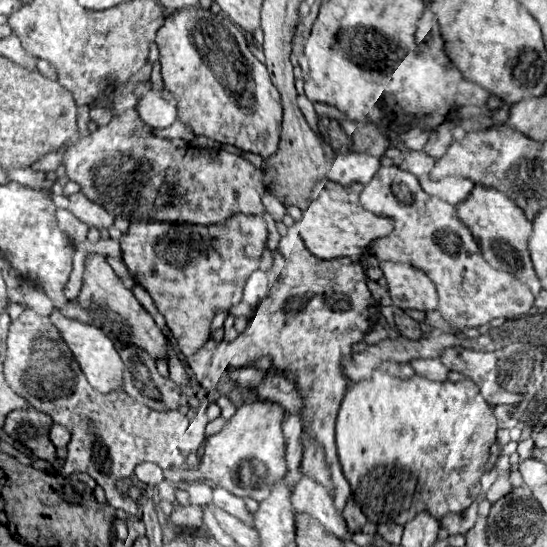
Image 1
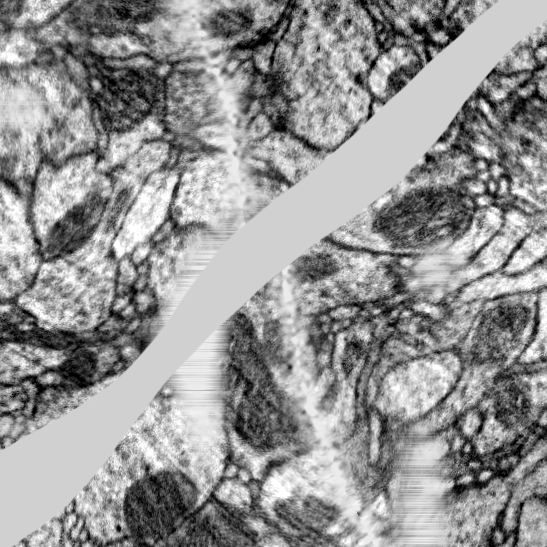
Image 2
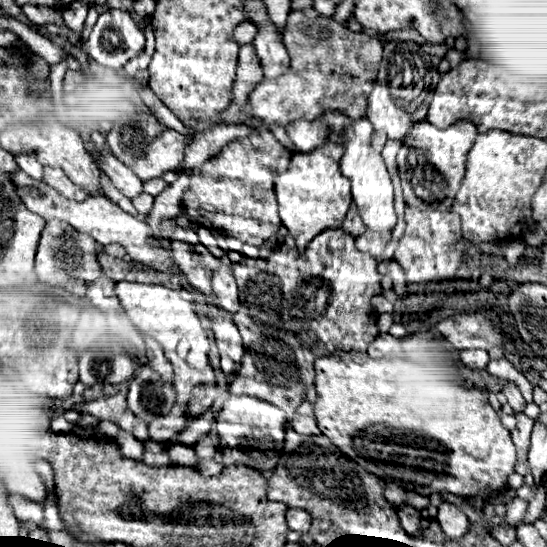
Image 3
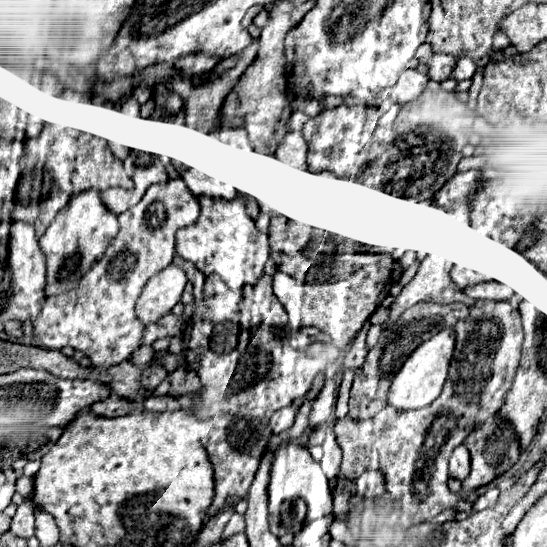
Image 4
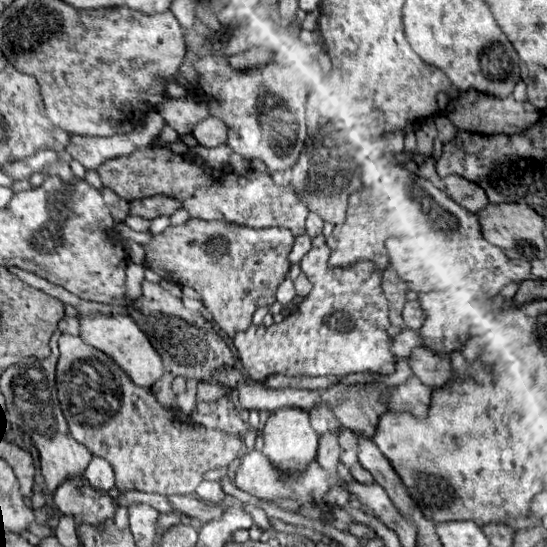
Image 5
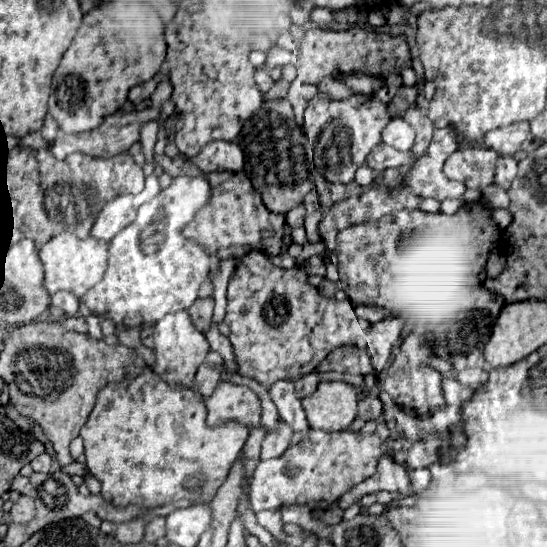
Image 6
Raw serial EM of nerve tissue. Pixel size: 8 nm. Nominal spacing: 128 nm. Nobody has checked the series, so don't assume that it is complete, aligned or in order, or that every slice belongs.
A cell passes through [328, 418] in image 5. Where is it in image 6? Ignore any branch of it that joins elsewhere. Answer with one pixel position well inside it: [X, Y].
[306, 386]

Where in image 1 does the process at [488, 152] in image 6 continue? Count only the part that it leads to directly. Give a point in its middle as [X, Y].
[122, 166]

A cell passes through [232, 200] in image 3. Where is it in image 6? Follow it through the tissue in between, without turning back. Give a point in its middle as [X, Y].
[390, 262]

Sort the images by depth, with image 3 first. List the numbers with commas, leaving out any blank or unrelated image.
3, 2, 4, 1, 5, 6

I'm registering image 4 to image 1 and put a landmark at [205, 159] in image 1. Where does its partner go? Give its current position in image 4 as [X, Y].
[366, 118]

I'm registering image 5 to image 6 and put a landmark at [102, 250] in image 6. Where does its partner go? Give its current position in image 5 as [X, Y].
[490, 227]

